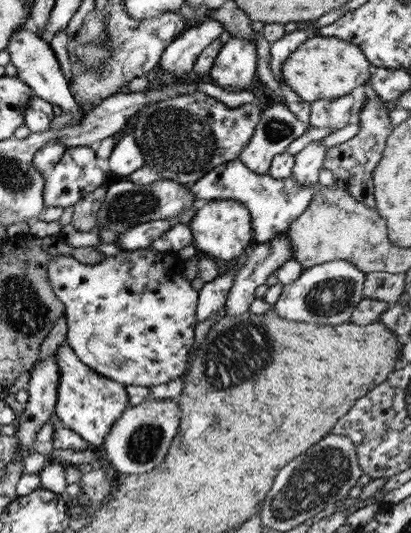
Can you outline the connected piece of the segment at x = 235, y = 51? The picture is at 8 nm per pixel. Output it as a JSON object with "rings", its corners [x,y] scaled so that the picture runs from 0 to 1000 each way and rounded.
{"rings":[[[562,69],[533,94],[504,148],[533,159],[538,169],[591,171],[613,165],[623,128],[620,77],[596,69]]]}

